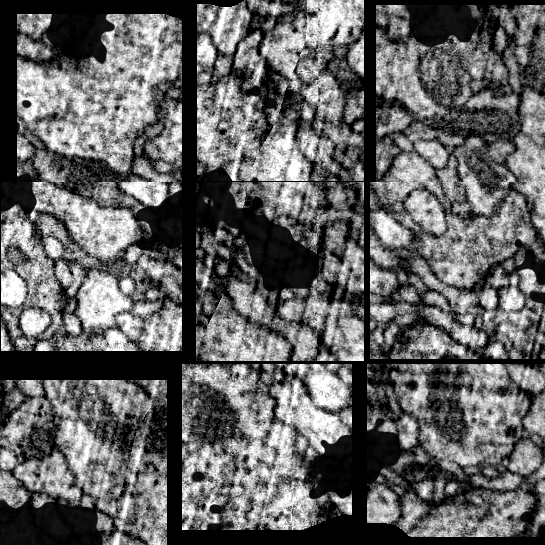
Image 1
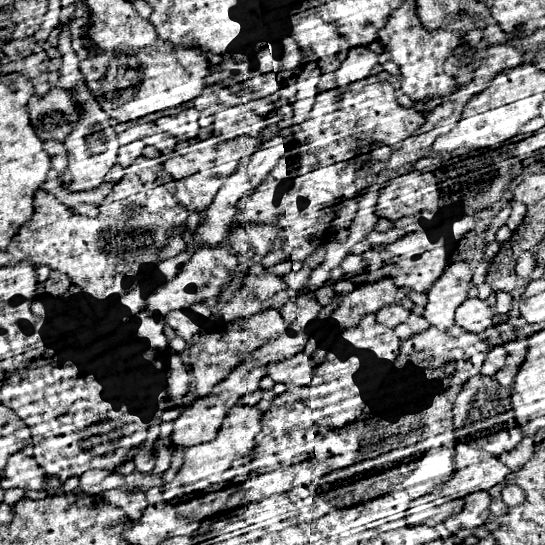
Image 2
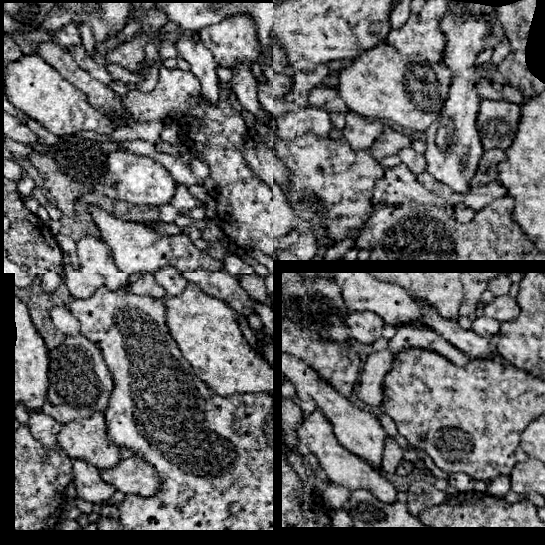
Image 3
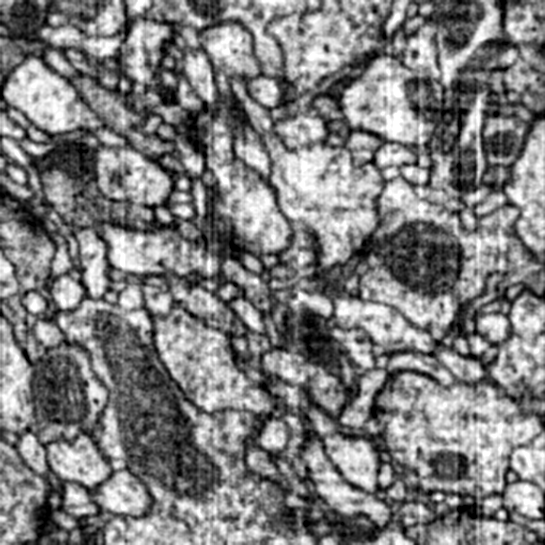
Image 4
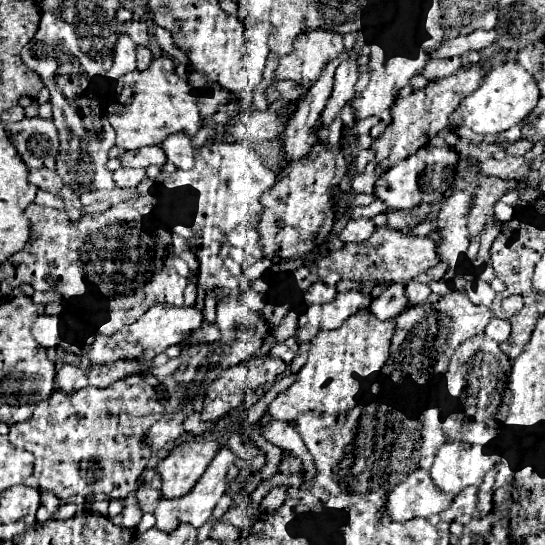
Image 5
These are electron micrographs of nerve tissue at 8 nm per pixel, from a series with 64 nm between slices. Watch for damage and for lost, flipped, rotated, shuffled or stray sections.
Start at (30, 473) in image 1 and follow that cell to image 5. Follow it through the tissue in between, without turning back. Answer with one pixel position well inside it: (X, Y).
(457, 466)

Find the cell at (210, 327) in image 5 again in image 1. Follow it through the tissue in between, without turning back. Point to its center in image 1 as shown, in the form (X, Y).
(383, 313)

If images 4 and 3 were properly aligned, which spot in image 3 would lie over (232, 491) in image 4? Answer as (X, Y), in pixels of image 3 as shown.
(247, 475)

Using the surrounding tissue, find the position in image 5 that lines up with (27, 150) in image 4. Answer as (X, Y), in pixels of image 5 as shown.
(517, 150)

